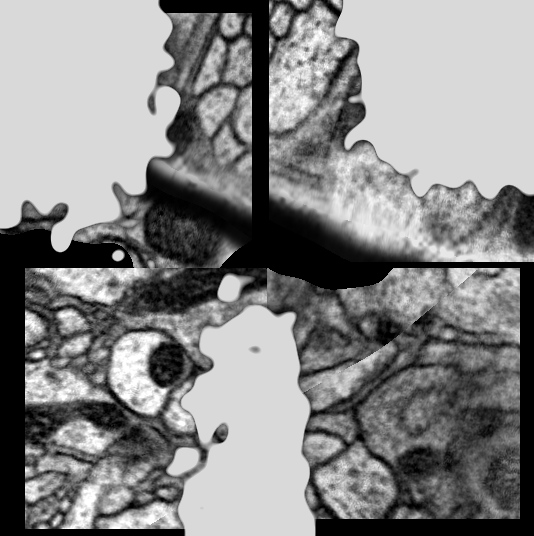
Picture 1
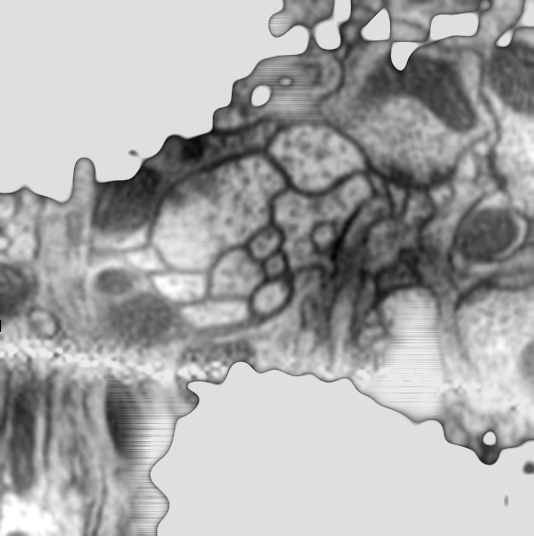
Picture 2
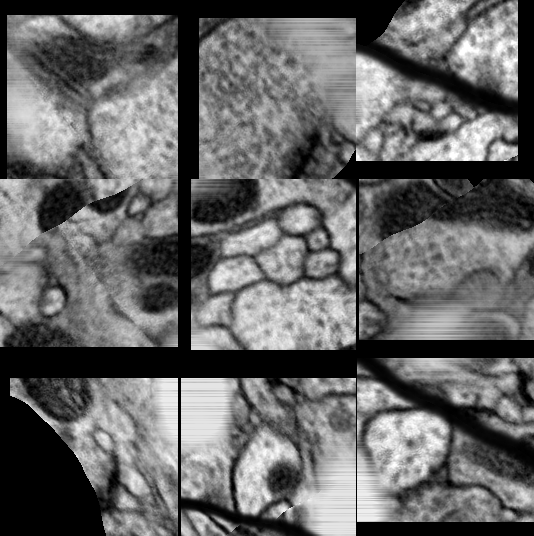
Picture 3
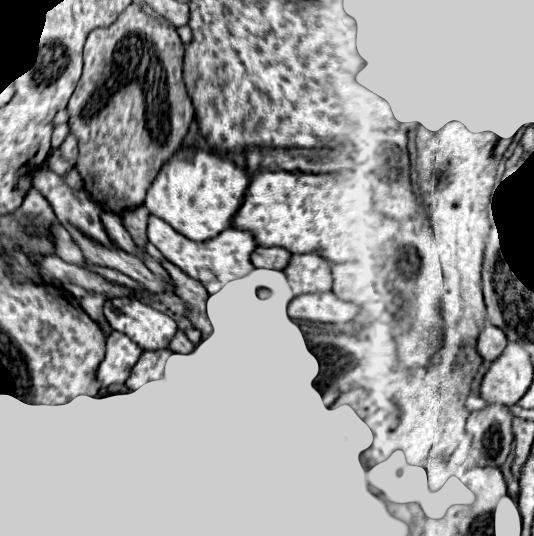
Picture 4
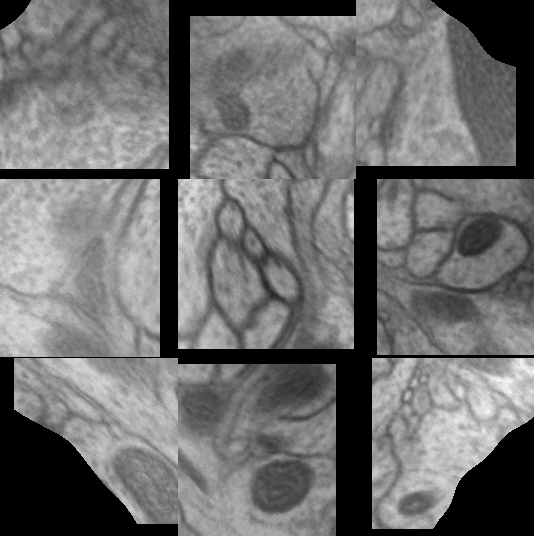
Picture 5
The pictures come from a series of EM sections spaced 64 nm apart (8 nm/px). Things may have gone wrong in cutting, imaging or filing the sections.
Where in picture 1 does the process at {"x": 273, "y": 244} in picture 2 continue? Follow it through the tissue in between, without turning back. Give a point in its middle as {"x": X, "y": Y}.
{"x": 280, "y": 21}

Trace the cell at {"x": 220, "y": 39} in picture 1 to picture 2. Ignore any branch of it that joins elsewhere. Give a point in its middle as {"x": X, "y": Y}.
{"x": 213, "y": 315}

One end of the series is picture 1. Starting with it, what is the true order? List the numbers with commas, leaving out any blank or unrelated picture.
1, 5, 4, 3, 2

